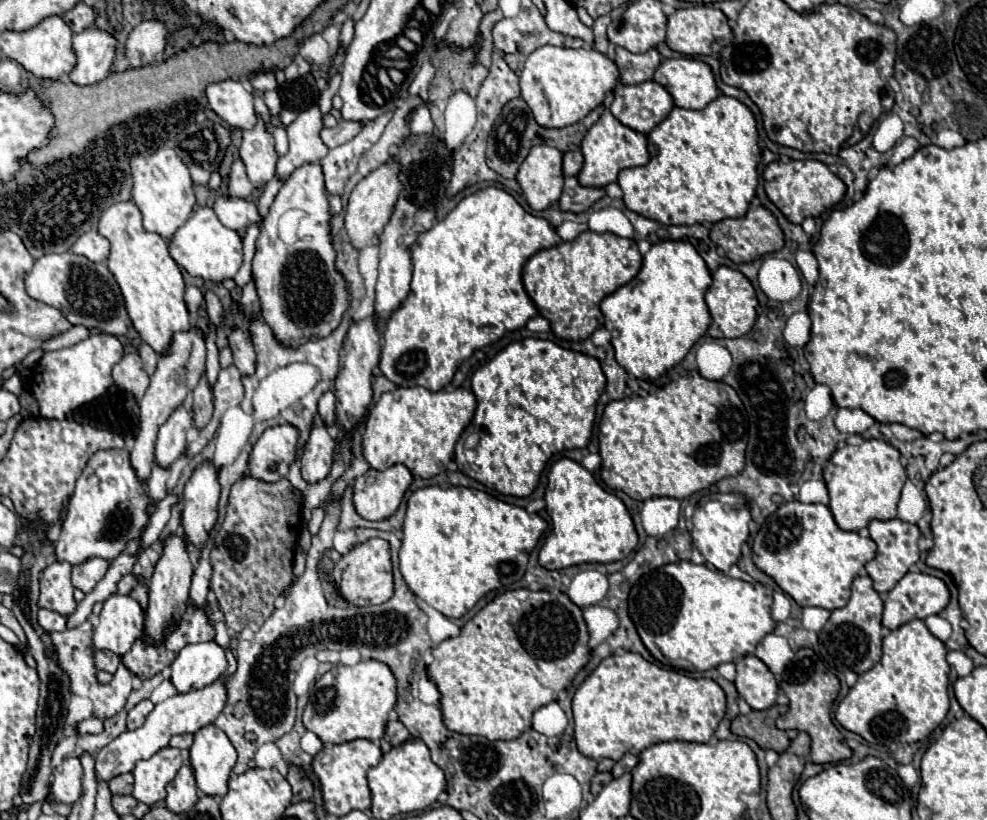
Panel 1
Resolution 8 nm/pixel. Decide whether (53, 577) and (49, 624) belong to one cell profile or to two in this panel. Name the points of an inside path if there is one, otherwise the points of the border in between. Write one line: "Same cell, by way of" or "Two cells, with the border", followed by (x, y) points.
Two cells, with the border (40, 608), (54, 610), (55, 612), (59, 612), (59, 614), (68, 617)

